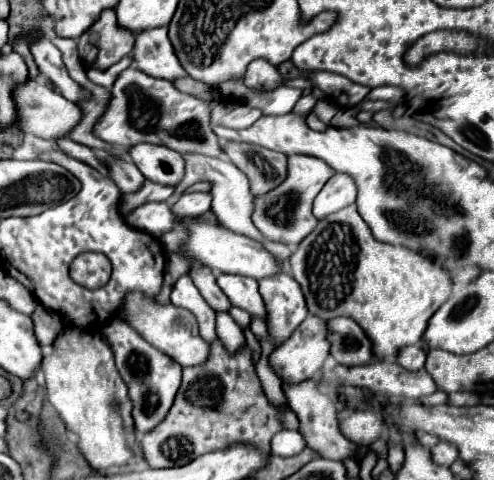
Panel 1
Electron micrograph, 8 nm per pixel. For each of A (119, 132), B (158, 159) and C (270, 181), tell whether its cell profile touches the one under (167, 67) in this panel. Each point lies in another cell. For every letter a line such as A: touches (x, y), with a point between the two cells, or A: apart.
A: touches (151, 75)
B: apart
C: apart

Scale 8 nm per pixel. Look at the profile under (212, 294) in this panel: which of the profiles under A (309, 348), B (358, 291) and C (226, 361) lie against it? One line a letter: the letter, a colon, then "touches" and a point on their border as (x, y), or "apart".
A: apart
B: apart
C: apart

